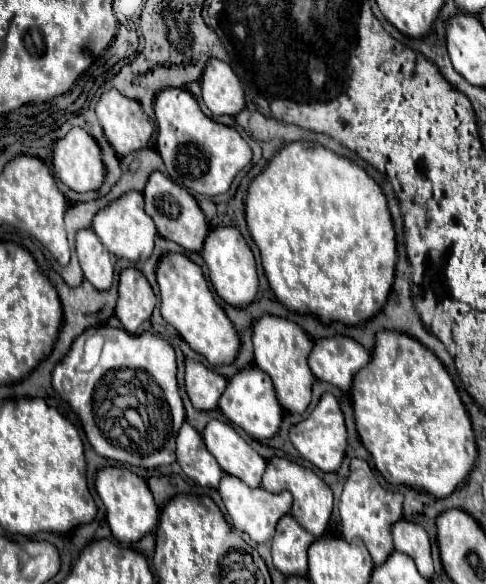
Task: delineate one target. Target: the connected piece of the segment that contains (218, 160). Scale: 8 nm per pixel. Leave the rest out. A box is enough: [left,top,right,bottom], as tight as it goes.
[156,89,252,195]

